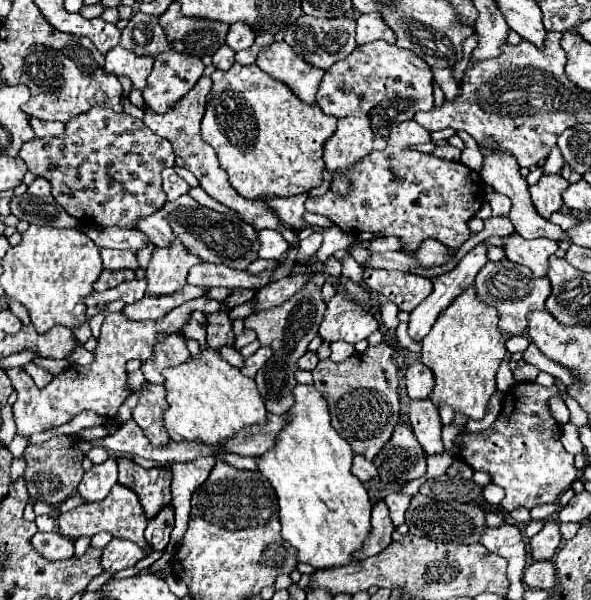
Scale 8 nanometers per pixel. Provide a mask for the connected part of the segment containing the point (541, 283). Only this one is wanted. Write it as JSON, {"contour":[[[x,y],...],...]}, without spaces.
{"contour":[[[501,260],[497,264],[487,262],[475,278],[475,288],[477,288],[479,300],[483,300],[485,304],[495,306],[499,310],[501,332],[515,334],[515,336],[523,334],[523,330],[527,328],[527,314],[529,312],[545,310],[545,300],[551,294],[551,282],[545,276],[533,278],[533,274],[527,266],[513,264],[509,260]]]}

